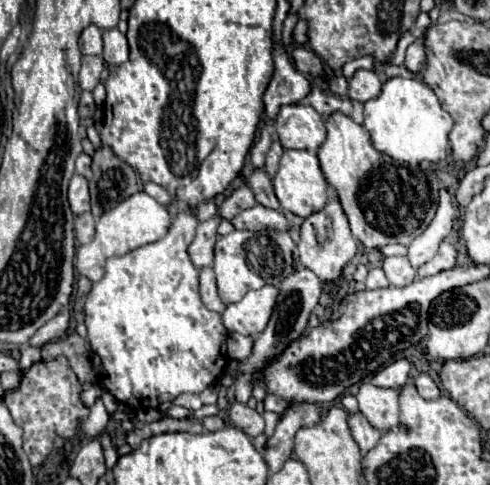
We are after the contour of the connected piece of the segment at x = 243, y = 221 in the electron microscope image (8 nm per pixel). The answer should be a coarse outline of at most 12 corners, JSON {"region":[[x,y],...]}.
{"region":[[261,204],[235,216],[237,230],[281,230],[293,224]]}

